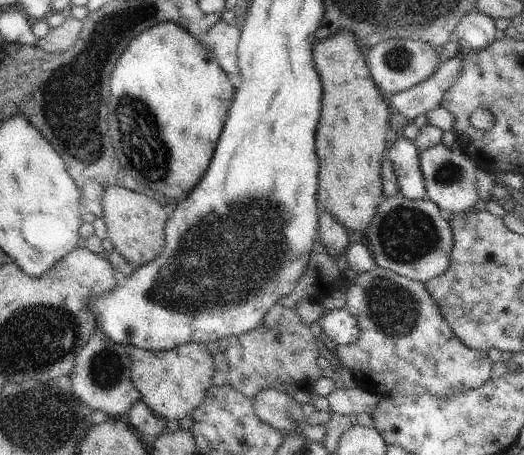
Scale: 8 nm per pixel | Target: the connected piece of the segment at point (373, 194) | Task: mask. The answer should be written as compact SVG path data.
M340 30L314 48L314 64L322 80L322 118L316 134L320 158L318 200L326 206L321 211L331 214L349 235L367 235L378 206L385 200L380 168L393 109L374 85L366 53L348 30Z

